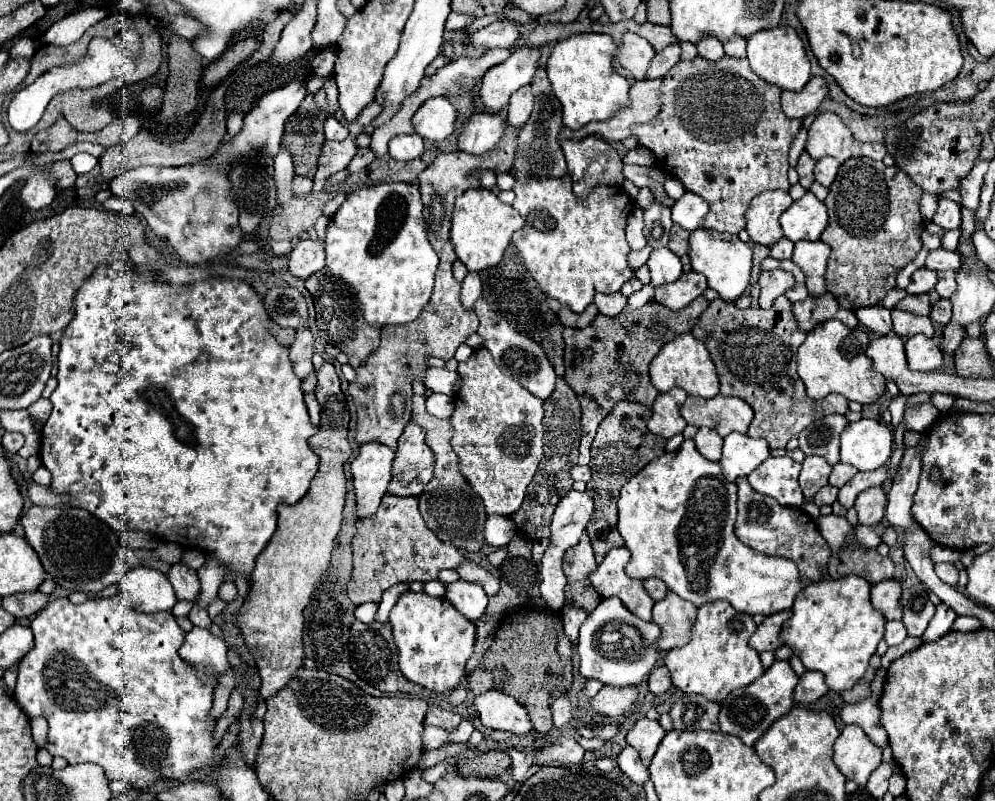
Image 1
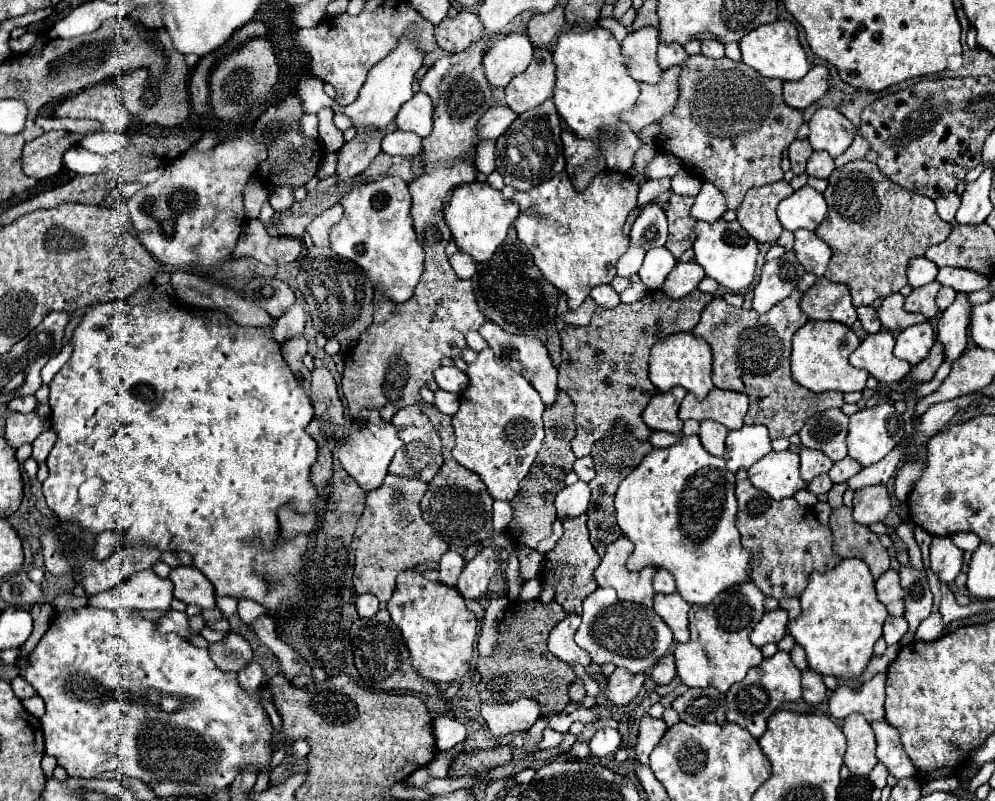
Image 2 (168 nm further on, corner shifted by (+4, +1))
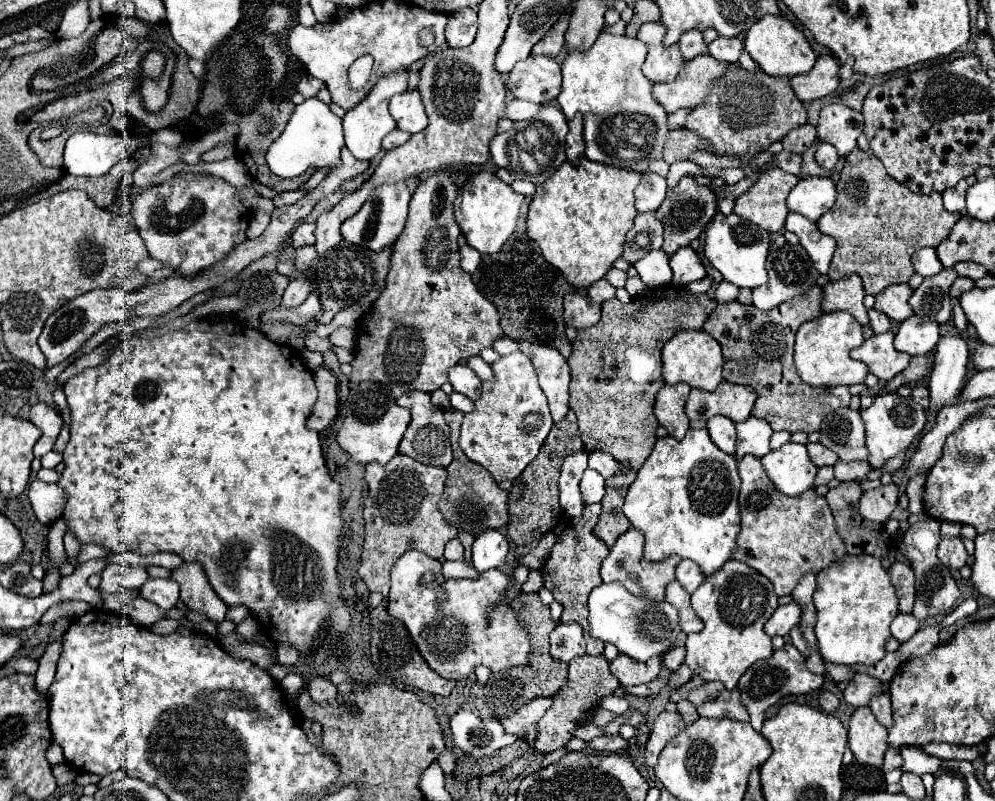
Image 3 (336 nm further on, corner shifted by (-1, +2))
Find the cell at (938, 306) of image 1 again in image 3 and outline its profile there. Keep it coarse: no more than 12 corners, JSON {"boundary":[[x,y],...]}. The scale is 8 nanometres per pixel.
{"boundary":[[958,278],[950,296],[958,298],[962,292],[974,288],[974,280]]}

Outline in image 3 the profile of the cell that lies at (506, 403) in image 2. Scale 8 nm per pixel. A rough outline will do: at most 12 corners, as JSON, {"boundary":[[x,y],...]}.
{"boundary":[[522,352],[492,364],[460,448],[496,482],[538,456],[552,416]]}

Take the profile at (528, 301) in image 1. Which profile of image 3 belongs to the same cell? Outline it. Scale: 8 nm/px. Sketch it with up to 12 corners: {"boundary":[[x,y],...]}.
{"boundary":[[528,202],[472,280],[508,338],[564,358],[574,288],[526,234]]}

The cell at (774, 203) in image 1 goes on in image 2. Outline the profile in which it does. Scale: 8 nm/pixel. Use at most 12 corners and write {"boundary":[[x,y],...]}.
{"boundary":[[787,181],[749,189],[739,225],[757,243],[777,243],[775,209],[793,189]]}

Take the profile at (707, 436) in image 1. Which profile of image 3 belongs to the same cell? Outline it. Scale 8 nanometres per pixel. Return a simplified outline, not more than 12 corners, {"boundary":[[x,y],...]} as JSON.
{"boundary":[[726,416],[708,420],[712,442],[726,454],[736,452],[736,428]]}

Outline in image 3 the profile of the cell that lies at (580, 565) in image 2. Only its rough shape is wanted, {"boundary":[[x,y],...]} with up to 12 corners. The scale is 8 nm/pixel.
{"boundary":[[602,504],[572,518],[540,568],[564,606],[560,620],[582,626],[588,654],[588,594],[602,584],[608,546],[594,536]]}

